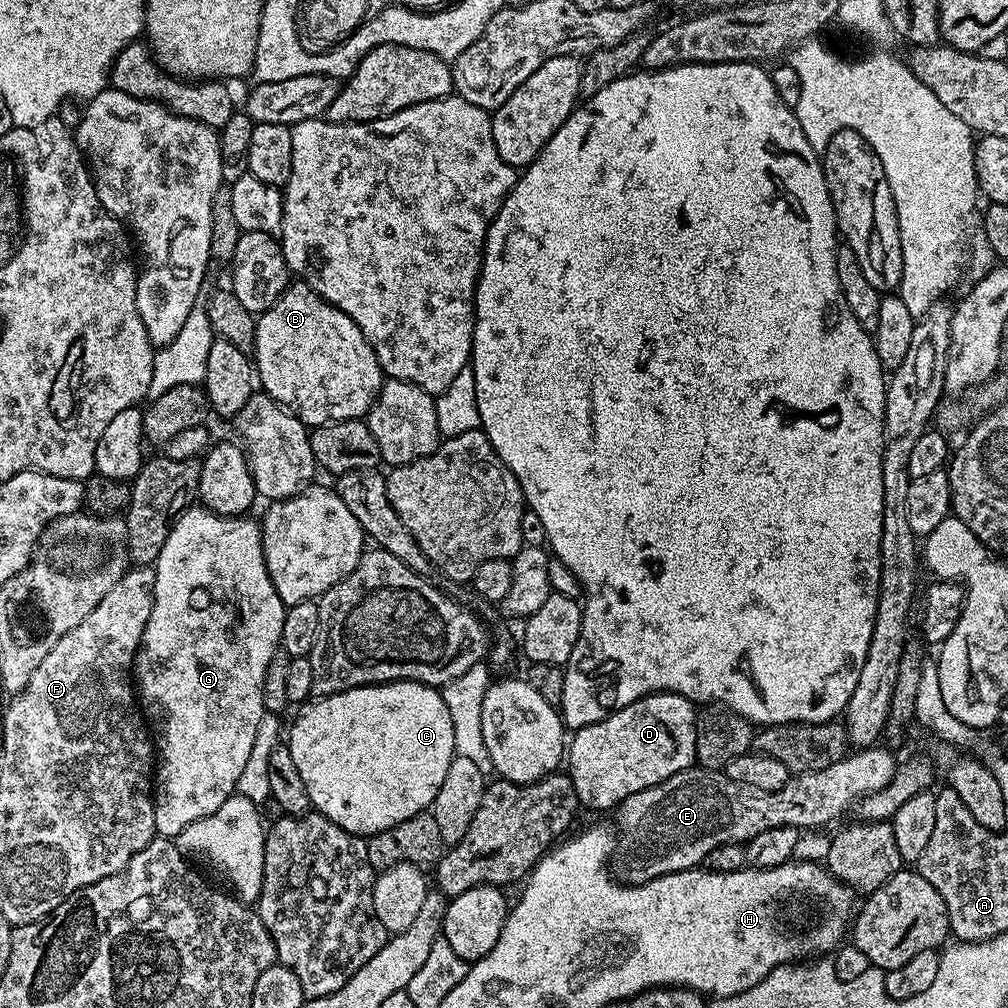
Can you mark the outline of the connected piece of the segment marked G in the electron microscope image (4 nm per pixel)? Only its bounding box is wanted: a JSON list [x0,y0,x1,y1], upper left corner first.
[134,506,285,838]

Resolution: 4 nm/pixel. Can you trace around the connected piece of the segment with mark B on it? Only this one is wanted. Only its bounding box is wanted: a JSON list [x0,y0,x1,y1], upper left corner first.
[252,282,386,426]

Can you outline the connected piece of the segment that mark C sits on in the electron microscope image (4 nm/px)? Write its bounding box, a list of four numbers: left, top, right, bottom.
[286,680,456,837]

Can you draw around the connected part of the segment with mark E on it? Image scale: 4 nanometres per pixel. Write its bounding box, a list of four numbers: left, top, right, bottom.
[615,747,897,884]

